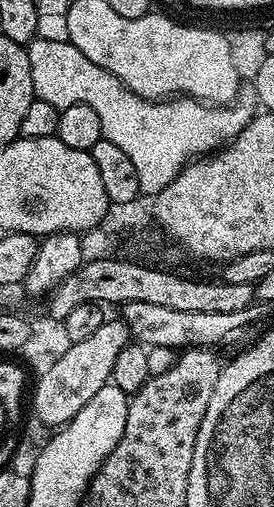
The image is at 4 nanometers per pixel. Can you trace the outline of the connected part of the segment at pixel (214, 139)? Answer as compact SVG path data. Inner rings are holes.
M34 38L29 41L27 51L34 97L60 109L76 104L91 106L91 110L99 114L104 139L115 142L115 146L131 158L135 174L139 174L141 196L145 198L156 198L194 158L233 141L255 115L255 96L249 90L242 91L232 104L224 106L202 104L192 98L144 100L119 82L115 74L103 70L103 66L95 66L95 62L73 44Z

